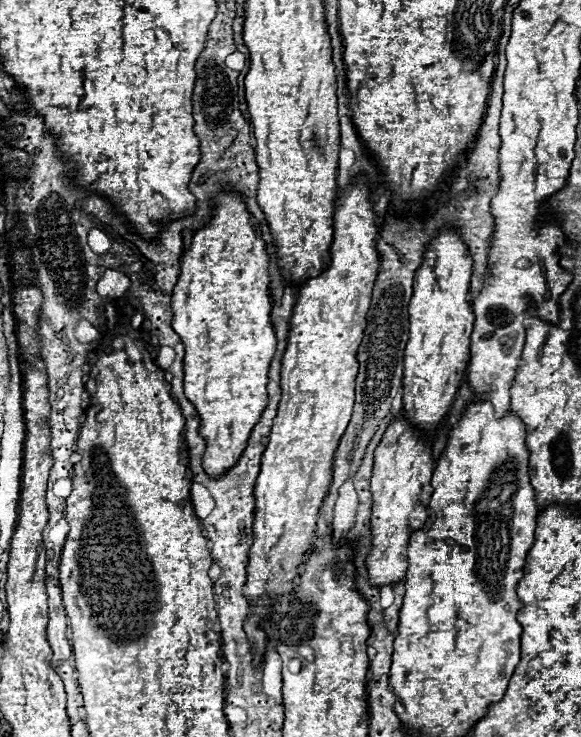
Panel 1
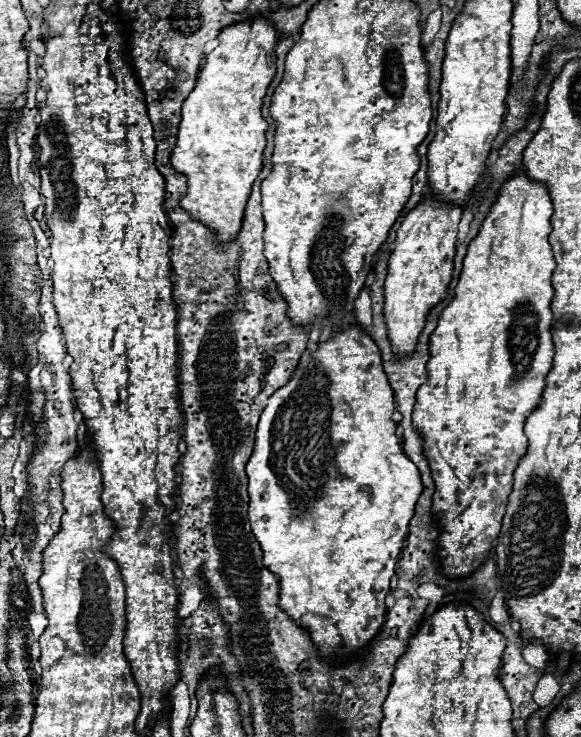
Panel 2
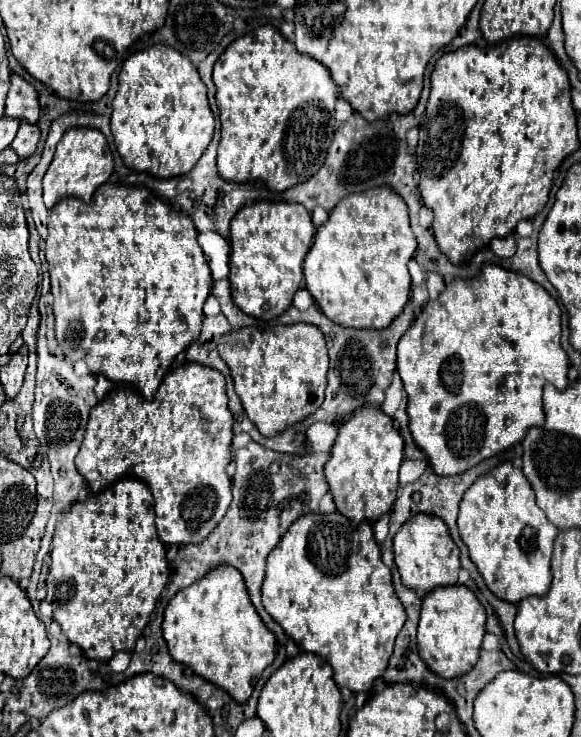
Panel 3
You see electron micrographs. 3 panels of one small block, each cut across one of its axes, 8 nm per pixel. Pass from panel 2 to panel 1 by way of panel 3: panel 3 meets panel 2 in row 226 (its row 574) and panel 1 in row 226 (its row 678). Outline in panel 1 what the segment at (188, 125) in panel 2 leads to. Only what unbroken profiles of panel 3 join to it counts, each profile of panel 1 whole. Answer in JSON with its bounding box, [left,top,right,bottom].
[172,194,276,478]

